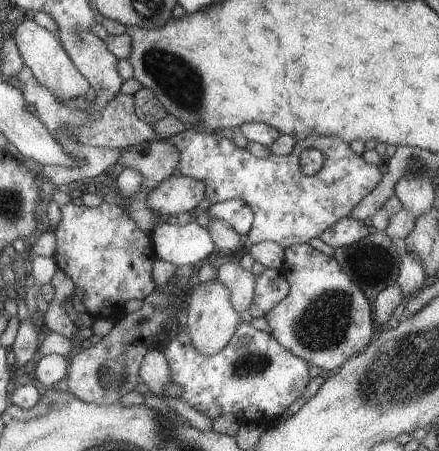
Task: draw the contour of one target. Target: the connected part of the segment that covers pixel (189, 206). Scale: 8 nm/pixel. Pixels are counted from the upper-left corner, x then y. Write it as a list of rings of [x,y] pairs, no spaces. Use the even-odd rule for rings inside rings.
[[[175,173],[147,194],[147,206],[159,217],[173,220],[180,213],[198,215],[205,204],[203,180]]]

